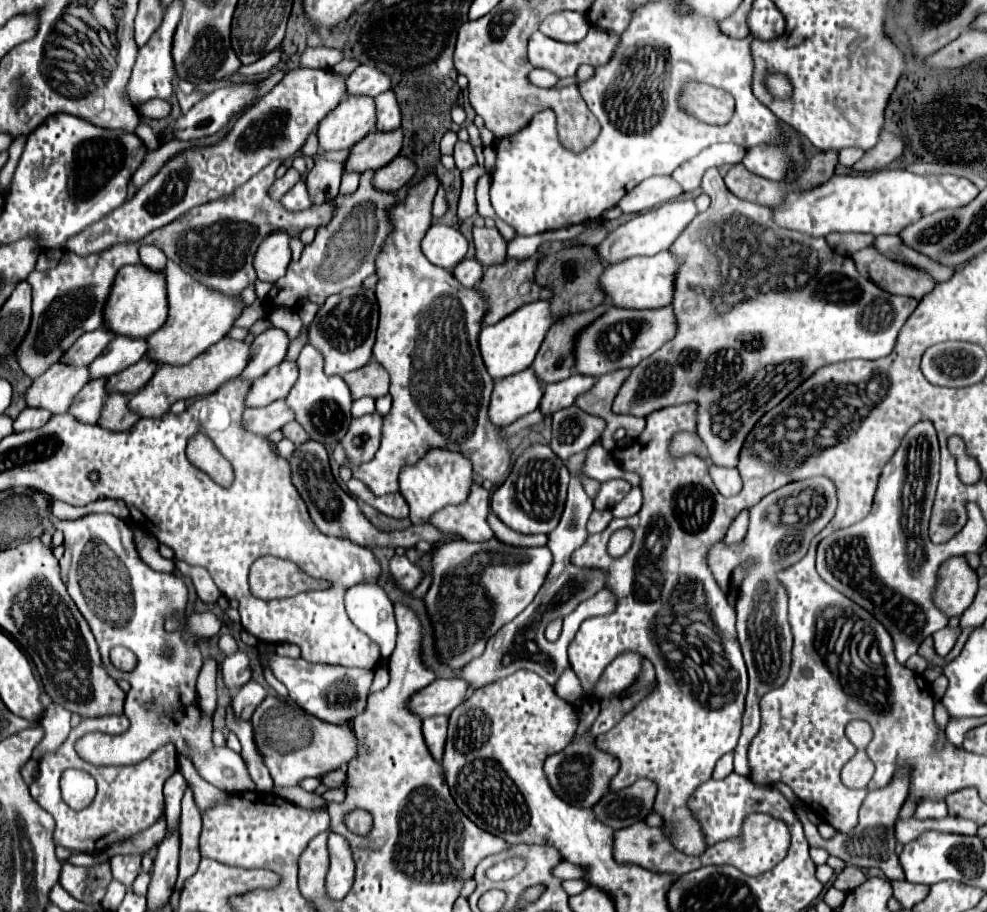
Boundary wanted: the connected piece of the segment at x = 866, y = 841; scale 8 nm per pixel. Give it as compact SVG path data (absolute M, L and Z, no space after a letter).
M902 771L896 775L896 779L892 781L892 785L886 785L884 789L878 791L870 791L860 807L860 815L858 815L858 825L856 829L852 829L850 833L836 833L832 839L822 839L818 835L818 831L814 827L804 827L806 837L810 841L812 847L822 847L826 849L830 855L840 857L842 861L856 865L856 867L878 867L884 871L884 875L894 881L894 879L904 879L904 871L902 865L898 861L896 855L896 837L894 837L894 825L898 821L898 811L904 805L908 795L908 773Z

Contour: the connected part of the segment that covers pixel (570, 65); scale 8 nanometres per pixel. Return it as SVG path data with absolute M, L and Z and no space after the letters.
M590 27L588 35L578 41L578 43L562 43L562 41L554 41L546 35L542 35L540 31L532 33L530 41L528 41L528 61L532 63L532 67L540 67L540 69L548 69L552 71L558 79L564 79L564 77L572 77L576 75L576 69L580 63L588 63L592 67L596 65L604 65L610 61L616 45L618 45L618 39L620 35L616 33L608 33L604 29L596 29L596 27Z

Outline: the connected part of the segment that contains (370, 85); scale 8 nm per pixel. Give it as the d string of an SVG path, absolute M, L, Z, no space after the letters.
M360 65L352 71L352 75L346 79L346 95L368 95L376 97L390 89L390 79L380 69Z

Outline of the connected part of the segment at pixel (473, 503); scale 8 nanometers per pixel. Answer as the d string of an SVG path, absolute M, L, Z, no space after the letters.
M472 481L468 501L464 505L448 505L440 513L432 515L432 525L442 535L458 535L464 541L480 543L494 537L492 529L486 523L490 511L490 493Z

